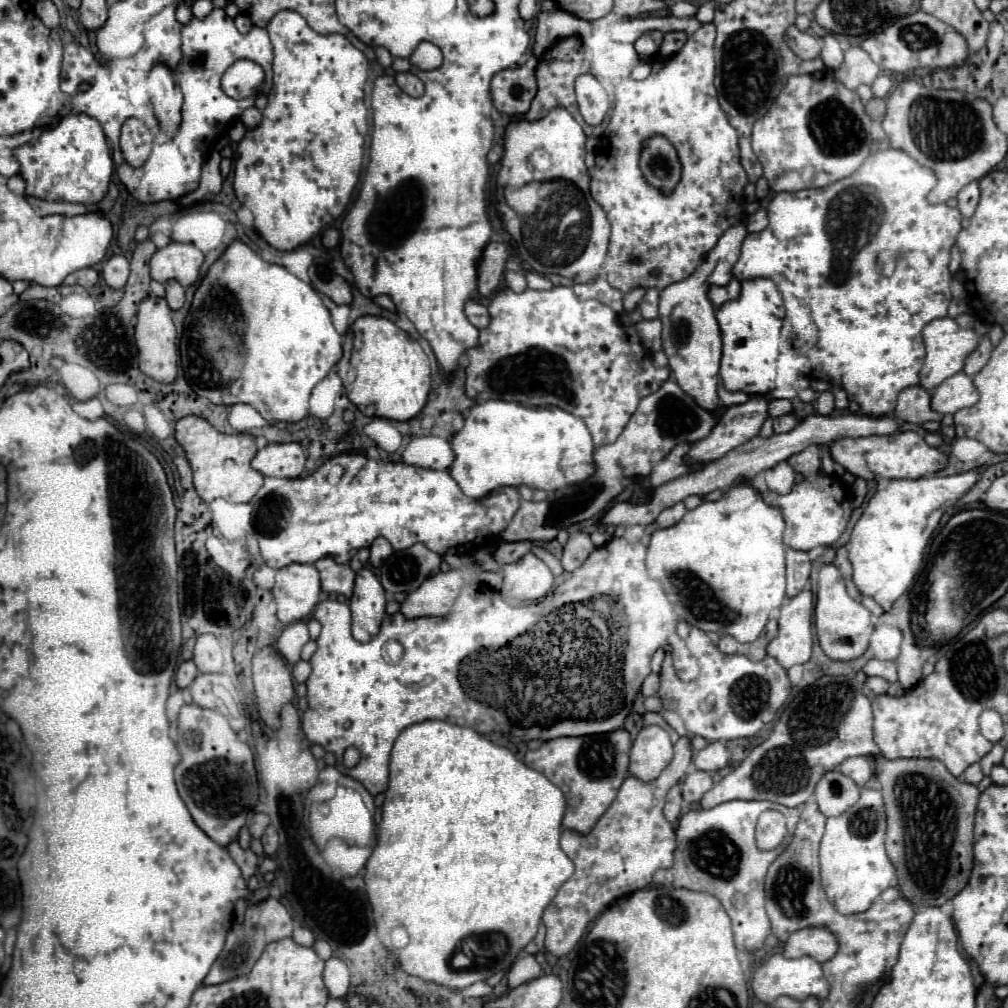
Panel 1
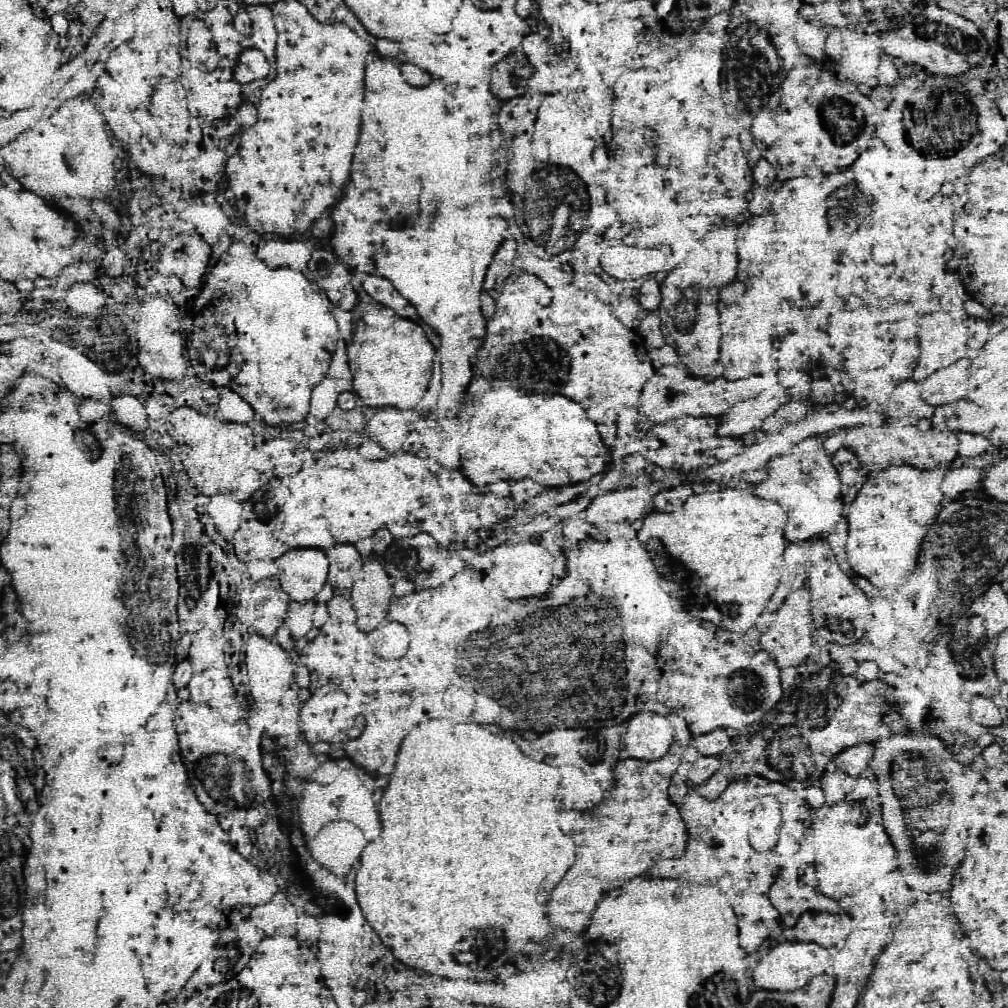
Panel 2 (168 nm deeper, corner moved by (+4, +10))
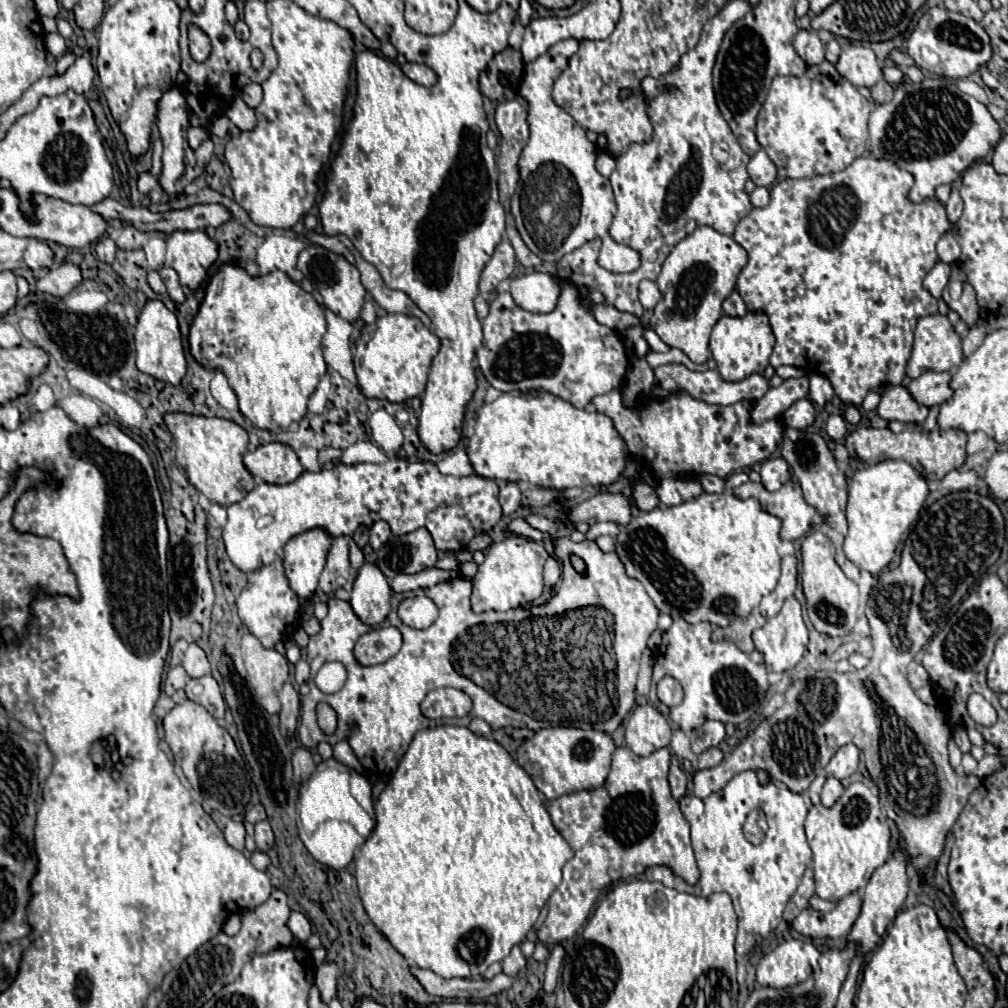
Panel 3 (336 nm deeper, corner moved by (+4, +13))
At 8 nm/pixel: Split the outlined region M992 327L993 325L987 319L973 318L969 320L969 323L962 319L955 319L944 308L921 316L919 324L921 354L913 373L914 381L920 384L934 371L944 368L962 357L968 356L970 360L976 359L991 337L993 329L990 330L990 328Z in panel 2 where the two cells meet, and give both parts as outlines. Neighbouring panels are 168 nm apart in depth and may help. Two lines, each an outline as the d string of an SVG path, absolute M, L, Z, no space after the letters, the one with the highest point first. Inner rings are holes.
M942 308L934 311L934 313L921 316L919 338L921 345L920 360L918 360L913 373L914 381L917 381L918 384L925 381L934 371L966 356L968 341L970 340L969 323L962 321L962 319L951 317L948 310Z
M987 319L969 320L970 340L968 341L967 353L968 359L973 360L980 355L981 350L984 349L986 342L993 332L993 325Z

